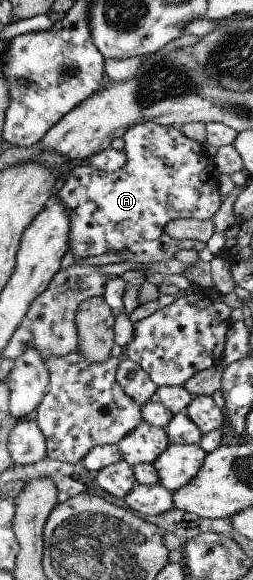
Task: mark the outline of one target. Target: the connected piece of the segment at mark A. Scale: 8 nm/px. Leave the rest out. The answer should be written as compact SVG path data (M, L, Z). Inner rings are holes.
M151 120L133 125L128 128L128 131L126 131L121 138L124 141L122 150L125 162L120 169L116 169L110 173L104 173L104 171L94 169L90 165L78 165L66 174L66 178L59 182L55 190L52 192L51 200L55 200L56 202L60 201L60 203L66 207L68 217L70 217L70 219L68 219L68 221L70 221L70 233L68 233L68 249L66 249L66 253L72 254L75 260L87 258L88 256L94 257L106 255L106 253L118 253L118 255L122 255L122 263L130 262L145 264L172 259L175 253L179 250L195 248L196 251L200 251L203 245L193 239L183 239L181 241L180 239L172 239L172 237L168 237L165 233L165 226L168 222L178 218L194 218L198 219L198 221L204 221L204 219L210 219L212 215L216 213L223 198L218 193L218 175L220 175L220 173L218 173L218 169L216 169L216 166L214 165L213 157L206 152L206 148L203 144L198 143L197 141L192 141L185 135L182 135L182 132L177 126L164 125L162 122Z

